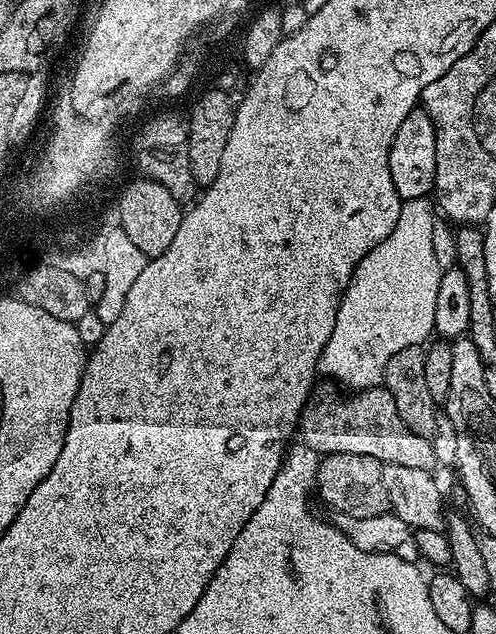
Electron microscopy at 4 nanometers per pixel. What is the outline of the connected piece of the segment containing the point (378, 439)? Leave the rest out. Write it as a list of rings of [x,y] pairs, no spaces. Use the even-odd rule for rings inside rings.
[[[385,387],[361,389],[347,396],[351,397],[316,396],[308,404],[299,416],[297,426],[302,444],[320,455],[369,455],[397,467],[418,467],[421,471],[432,471],[436,468],[435,452],[430,440],[405,427],[401,415],[397,415],[397,403],[393,403],[393,395],[389,395]]]

